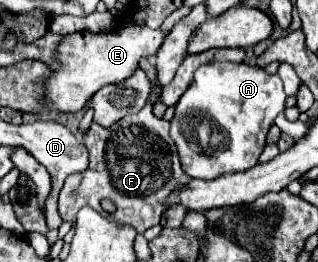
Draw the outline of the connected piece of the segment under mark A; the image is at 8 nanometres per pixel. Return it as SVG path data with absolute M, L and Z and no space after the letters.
M214 62L204 64L196 70L194 82L182 94L176 104L176 114L172 118L172 138L178 146L182 168L192 178L214 180L222 174L244 172L258 162L258 156L264 150L266 134L274 126L274 120L280 112L286 110L286 92L278 74L266 74L258 66L234 64L234 62Z

